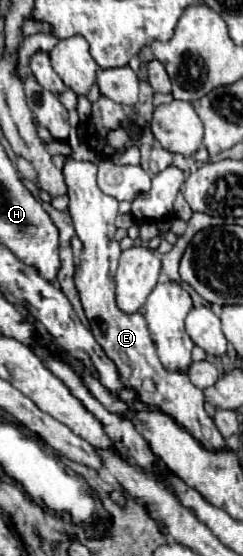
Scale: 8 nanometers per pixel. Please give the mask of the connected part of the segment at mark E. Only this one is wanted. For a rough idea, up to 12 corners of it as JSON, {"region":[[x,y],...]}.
{"region":[[63,141],[75,273],[91,333],[139,399],[207,449],[225,439],[203,393],[159,363],[143,313],[115,305],[119,201]]}

